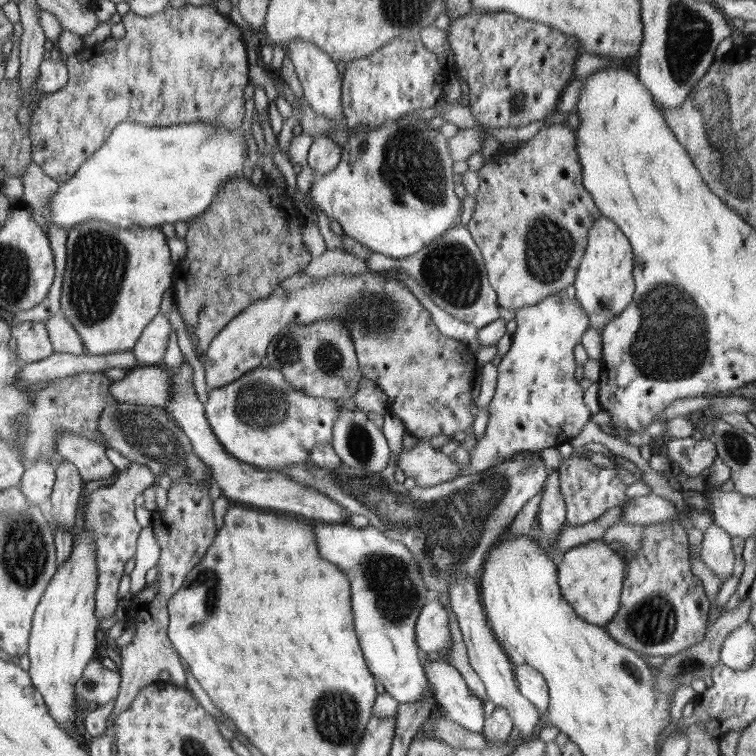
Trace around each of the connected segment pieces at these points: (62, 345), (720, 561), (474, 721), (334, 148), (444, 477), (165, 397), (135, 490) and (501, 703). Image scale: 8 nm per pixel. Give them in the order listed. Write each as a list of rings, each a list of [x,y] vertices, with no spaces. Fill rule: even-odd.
[[[57,314],[57,316],[51,316],[49,320],[43,320],[43,324],[49,332],[53,352],[59,352],[59,354],[87,354],[83,338],[77,334],[77,330],[73,328],[73,324],[67,318]]]
[[[715,522],[707,530],[703,530],[701,560],[723,582],[731,578],[733,562],[735,562],[735,556],[731,552],[731,536]]]
[[[421,660],[423,674],[433,684],[433,700],[441,714],[461,728],[481,734],[483,732],[483,702],[477,700],[465,686],[461,674],[445,660],[425,662]]]
[[[325,134],[315,138],[311,148],[309,148],[309,154],[307,154],[307,166],[313,170],[313,182],[317,178],[323,178],[325,174],[331,174],[331,170],[335,170],[335,166],[339,166],[343,154],[341,154],[341,148],[329,140]]]
[[[417,440],[417,444],[411,450],[401,450],[399,452],[399,460],[397,460],[397,468],[403,470],[405,478],[413,478],[415,484],[419,488],[431,488],[443,482],[449,482],[453,478],[459,476],[459,466],[455,464],[453,456],[445,456],[439,452],[439,448],[435,448],[431,444],[431,440]]]
[[[139,366],[113,382],[109,394],[117,404],[165,408],[171,398],[171,378],[163,366]]]
[[[131,464],[125,470],[117,472],[117,480],[107,486],[107,488],[99,488],[91,494],[85,494],[81,508],[83,512],[83,522],[87,530],[95,530],[95,544],[97,546],[97,566],[99,566],[99,586],[97,586],[97,606],[95,606],[95,614],[97,618],[109,618],[109,614],[115,612],[117,608],[117,582],[123,574],[123,566],[125,562],[133,556],[135,552],[135,538],[139,532],[139,526],[133,518],[133,500],[135,496],[139,496],[145,488],[153,486],[155,474],[149,466],[141,466],[141,464]]]
[[[469,576],[453,578],[451,590],[449,590],[449,606],[453,608],[453,612],[457,616],[461,638],[463,638],[463,644],[465,644],[465,650],[467,650],[467,658],[469,658],[469,666],[473,668],[473,672],[479,676],[481,684],[485,686],[487,700],[493,702],[495,708],[499,706],[499,708],[503,708],[509,714],[513,726],[519,730],[521,740],[535,738],[533,732],[535,732],[535,724],[539,722],[541,714],[517,690],[515,674],[511,672],[511,662],[503,654],[503,648],[497,644],[497,640],[493,636],[493,630],[489,628],[487,614],[485,614],[483,604],[481,604],[481,592],[477,588],[477,582],[471,580]]]

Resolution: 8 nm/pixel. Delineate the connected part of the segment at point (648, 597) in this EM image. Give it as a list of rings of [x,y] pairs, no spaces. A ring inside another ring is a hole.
[[[659,522],[649,524],[643,530],[641,546],[635,550],[635,556],[627,562],[627,574],[621,588],[621,600],[619,610],[615,612],[613,620],[605,624],[607,636],[611,636],[619,646],[627,650],[635,650],[635,654],[651,656],[651,658],[671,658],[695,644],[699,644],[705,638],[705,632],[709,628],[707,616],[709,616],[709,602],[703,592],[701,580],[697,580],[691,574],[689,568],[689,546],[685,528],[679,526],[679,522]]]

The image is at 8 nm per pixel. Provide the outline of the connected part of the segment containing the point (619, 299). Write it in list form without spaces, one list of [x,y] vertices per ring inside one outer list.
[[[601,216],[587,234],[587,246],[573,280],[575,300],[587,312],[589,328],[603,330],[603,326],[611,318],[619,316],[631,304],[631,298],[635,292],[633,266],[635,266],[635,258],[633,258],[633,248],[627,236],[621,234],[613,222]]]

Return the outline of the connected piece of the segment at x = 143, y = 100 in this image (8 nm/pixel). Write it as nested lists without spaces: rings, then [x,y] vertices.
[[[209,4],[181,8],[165,8],[151,16],[127,14],[121,18],[125,36],[83,48],[69,56],[69,82],[53,94],[41,94],[37,108],[31,114],[29,140],[31,162],[57,184],[69,182],[91,156],[123,122],[135,122],[149,128],[183,126],[193,122],[211,122],[227,130],[235,130],[243,120],[243,88],[247,84],[247,54],[241,34],[227,18],[217,14]]]

